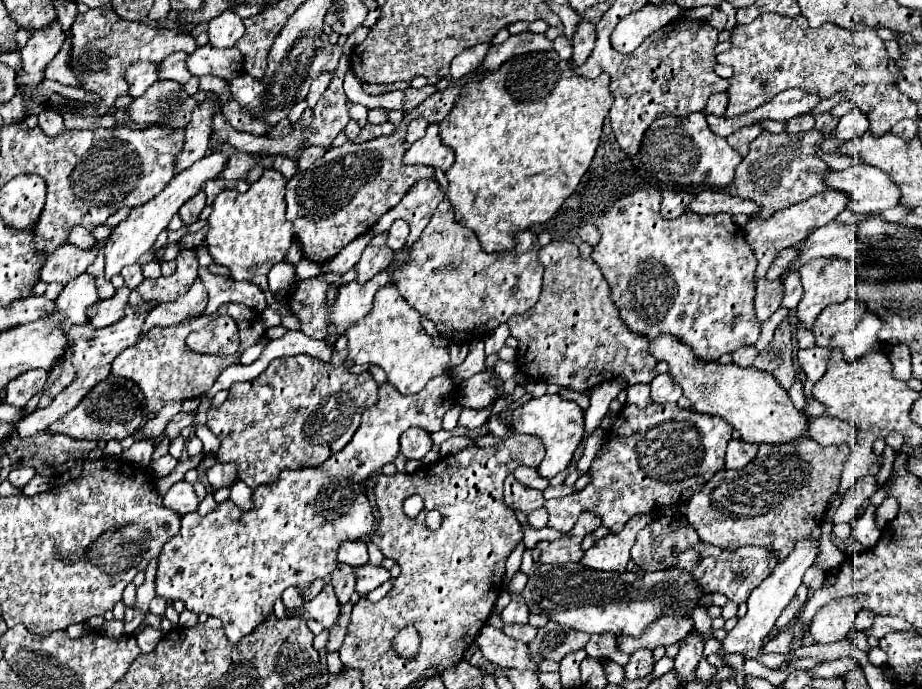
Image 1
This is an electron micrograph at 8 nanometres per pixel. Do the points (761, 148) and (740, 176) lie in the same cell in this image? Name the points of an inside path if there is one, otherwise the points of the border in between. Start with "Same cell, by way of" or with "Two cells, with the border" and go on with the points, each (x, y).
Same cell, by way of (755, 168)

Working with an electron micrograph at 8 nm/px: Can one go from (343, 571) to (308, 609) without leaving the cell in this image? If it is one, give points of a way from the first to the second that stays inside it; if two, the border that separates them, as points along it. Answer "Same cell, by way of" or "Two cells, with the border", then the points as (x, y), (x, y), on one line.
Two cells, with the border (328, 582), (331, 584), (331, 587), (333, 587), (335, 595), (339, 600), (340, 606)

